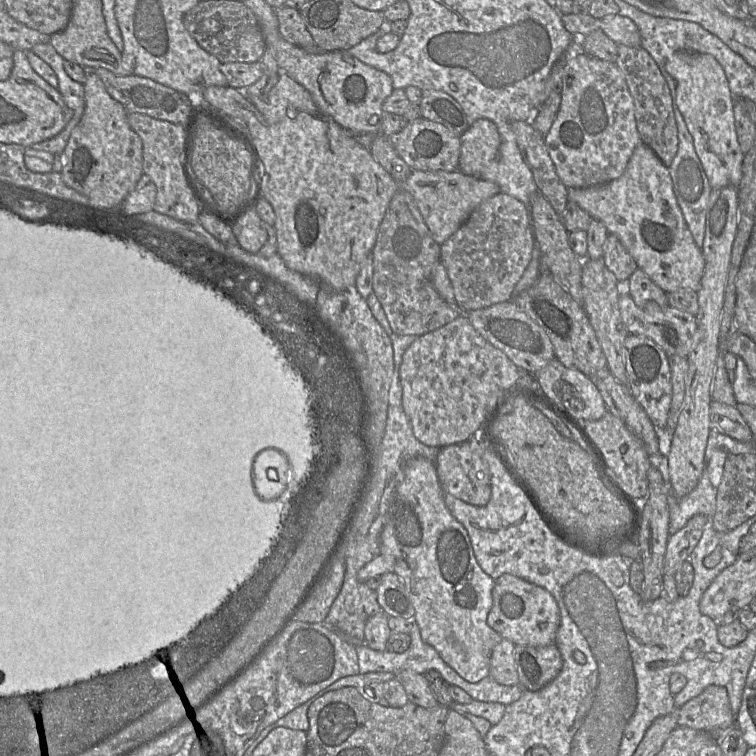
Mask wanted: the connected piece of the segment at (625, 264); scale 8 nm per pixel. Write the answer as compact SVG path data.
M611 233L608 234L604 242L601 260L606 268L613 273L618 282L628 280L638 268L636 262L620 240Z

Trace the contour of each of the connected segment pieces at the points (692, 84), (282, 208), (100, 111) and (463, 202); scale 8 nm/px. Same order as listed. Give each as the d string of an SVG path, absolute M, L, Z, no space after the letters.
M679 50L668 58L665 71L675 81L675 105L692 136L695 153L711 188L721 189L727 186L737 188L742 179L742 165L745 155L741 152L737 142L733 113L735 97L729 89L723 68L710 54Z
M281 73L275 86L269 92L267 98L249 99L261 114L261 121L256 124L248 124L248 134L264 164L262 190L264 198L271 204L275 212L274 228L277 236L277 253L291 270L311 276L335 290L344 290L354 286L356 278L372 253L377 240L380 224L389 207L390 201L400 189L400 185L393 177L374 159L369 149L356 142L349 131L343 129L332 117L321 112L312 99L312 96L302 85L292 80L287 74Z
M86 70L83 85L85 111L63 151L61 175L64 182L83 194L92 206L111 208L122 204L144 174L142 141L131 128L126 109L109 95L93 70Z
M458 170L413 171L402 187L413 196L433 239L439 245L449 239L467 221L481 202L500 193L496 183L464 175Z

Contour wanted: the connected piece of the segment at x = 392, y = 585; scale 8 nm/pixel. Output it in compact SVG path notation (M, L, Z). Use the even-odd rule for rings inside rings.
M394 572L381 575L381 584L376 590L377 602L387 616L413 620L415 610L404 584Z

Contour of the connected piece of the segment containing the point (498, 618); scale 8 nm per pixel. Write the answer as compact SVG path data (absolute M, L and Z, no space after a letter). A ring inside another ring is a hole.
M503 574L494 583L487 624L502 639L515 645L543 647L555 644L560 625L560 609L555 598L546 589L511 574Z

